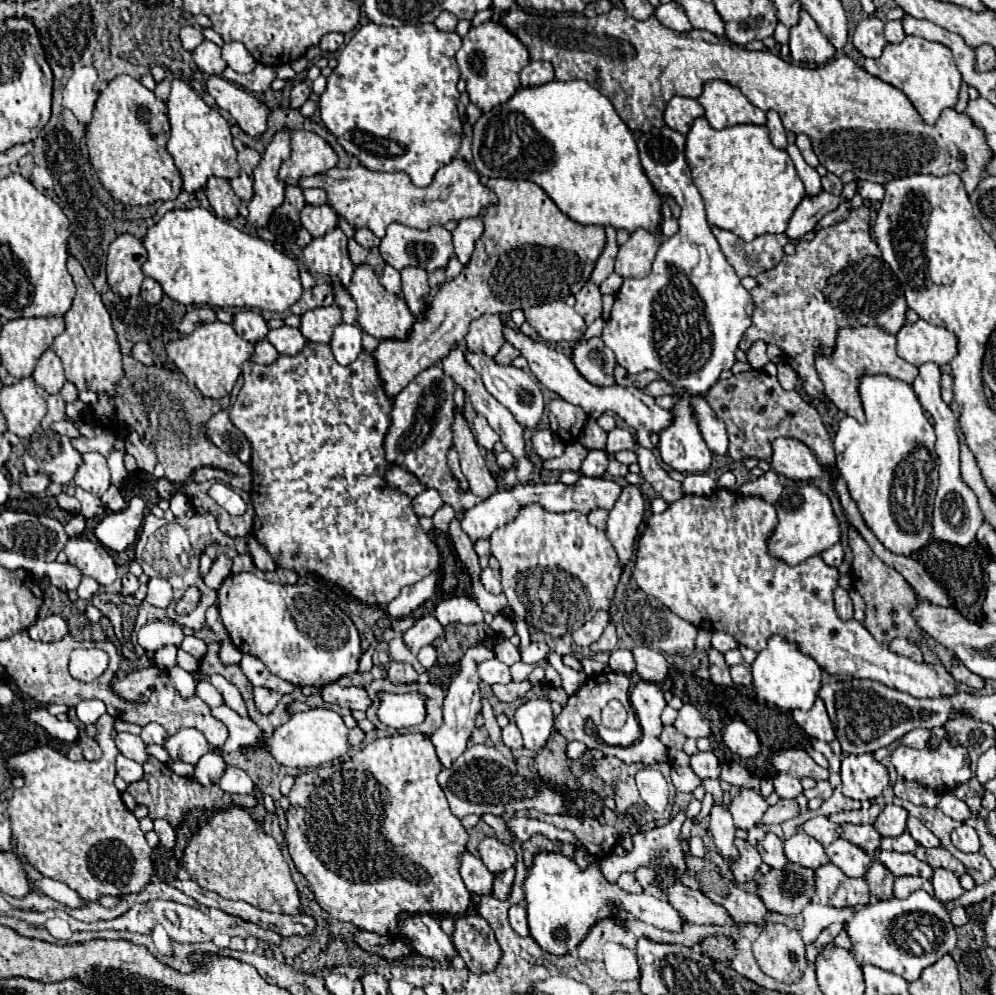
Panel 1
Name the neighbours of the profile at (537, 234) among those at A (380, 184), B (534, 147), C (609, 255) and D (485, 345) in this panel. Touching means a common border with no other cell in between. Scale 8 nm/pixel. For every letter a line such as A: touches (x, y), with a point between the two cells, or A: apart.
A: touches (493, 194)
B: touches (550, 199)
C: touches (599, 255)
D: touches (475, 319)

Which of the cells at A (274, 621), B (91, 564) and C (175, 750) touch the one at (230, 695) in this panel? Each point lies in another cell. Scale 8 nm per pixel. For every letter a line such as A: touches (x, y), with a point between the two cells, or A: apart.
A: apart
B: apart
C: apart

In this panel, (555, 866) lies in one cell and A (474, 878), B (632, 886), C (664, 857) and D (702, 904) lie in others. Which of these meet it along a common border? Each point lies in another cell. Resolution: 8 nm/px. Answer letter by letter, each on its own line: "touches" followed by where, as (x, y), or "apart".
A: apart
B: touches (627, 891)
C: touches (604, 875)
D: touches (675, 908)

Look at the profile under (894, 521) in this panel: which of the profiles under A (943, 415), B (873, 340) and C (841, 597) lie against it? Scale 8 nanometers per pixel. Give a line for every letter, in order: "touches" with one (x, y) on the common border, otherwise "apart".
A: touches (937, 479)
B: touches (860, 396)
C: apart

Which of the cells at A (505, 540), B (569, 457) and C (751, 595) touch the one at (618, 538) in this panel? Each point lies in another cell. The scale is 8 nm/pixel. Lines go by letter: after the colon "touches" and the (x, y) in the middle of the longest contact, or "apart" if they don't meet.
A: touches (614, 549)
B: apart
C: touches (637, 536)

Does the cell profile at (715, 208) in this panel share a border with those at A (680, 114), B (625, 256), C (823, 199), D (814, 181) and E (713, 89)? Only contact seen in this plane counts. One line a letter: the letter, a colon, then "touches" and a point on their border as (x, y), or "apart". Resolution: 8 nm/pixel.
A: touches (692, 124)
B: apart
C: touches (792, 214)
D: touches (796, 172)
E: touches (731, 125)

